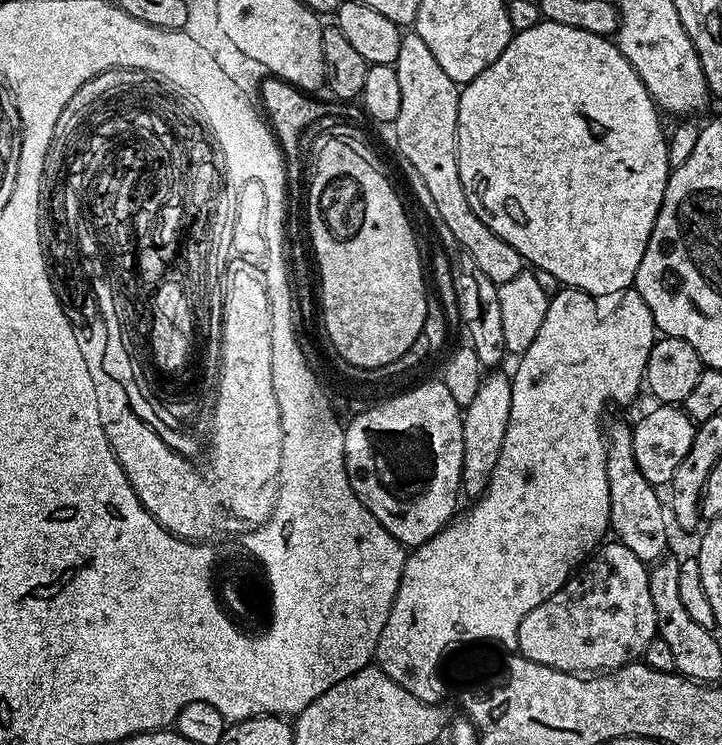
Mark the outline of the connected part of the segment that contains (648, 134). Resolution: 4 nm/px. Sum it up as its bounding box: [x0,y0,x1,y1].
[456,19,670,296]

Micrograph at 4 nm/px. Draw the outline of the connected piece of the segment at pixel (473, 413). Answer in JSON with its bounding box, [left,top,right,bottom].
[460,370,512,498]

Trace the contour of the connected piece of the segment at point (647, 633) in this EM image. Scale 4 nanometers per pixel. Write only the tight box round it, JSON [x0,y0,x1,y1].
[516,542,658,674]

